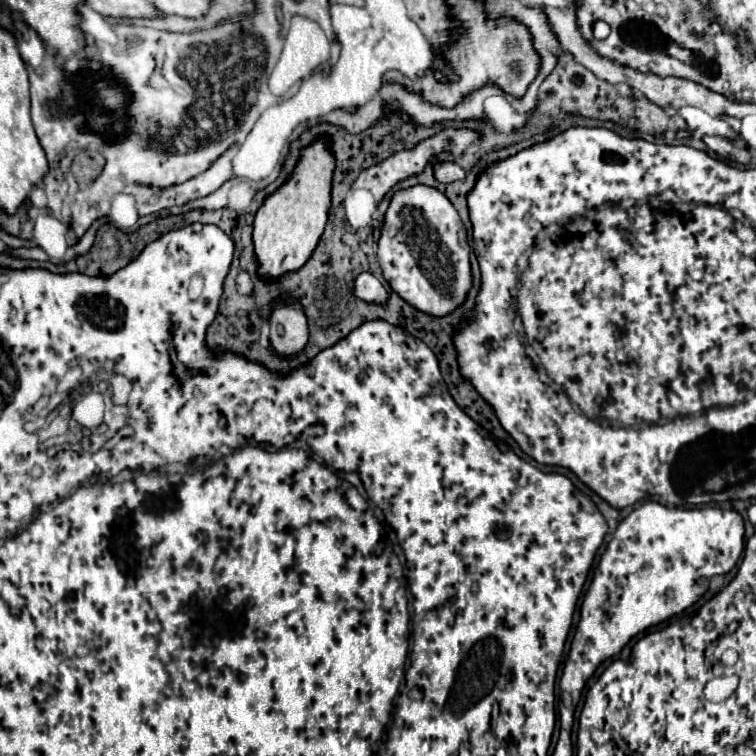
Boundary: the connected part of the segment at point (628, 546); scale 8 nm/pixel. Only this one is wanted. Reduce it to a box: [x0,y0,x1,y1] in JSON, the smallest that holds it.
[561,502,744,706]

